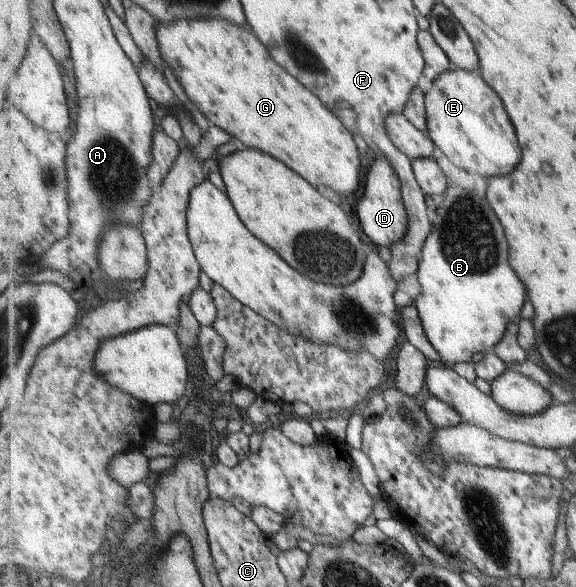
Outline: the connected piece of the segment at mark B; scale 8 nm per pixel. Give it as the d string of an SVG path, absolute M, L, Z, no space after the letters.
M459 185L450 186L445 192L444 204L438 208L438 216L434 222L434 233L425 242L421 252L420 266L417 272L421 284L415 307L432 343L446 366L454 366L458 362L472 362L474 354L494 352L501 341L507 326L514 320L520 320L520 310L524 306L524 286L510 270L508 262L508 240L504 236L504 228L494 214L488 200L480 194L468 192Z

